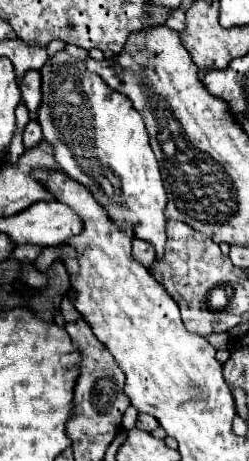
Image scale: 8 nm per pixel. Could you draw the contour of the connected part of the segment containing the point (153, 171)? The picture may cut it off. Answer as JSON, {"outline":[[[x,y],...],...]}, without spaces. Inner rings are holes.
{"outline":[[[65,51],[47,59],[39,73],[43,103],[37,111],[37,121],[61,169],[91,191],[117,227],[133,225],[135,237],[149,241],[157,249],[157,259],[163,257],[167,193],[141,115],[125,95],[113,91],[99,75],[89,73],[83,61],[77,63]]]}

